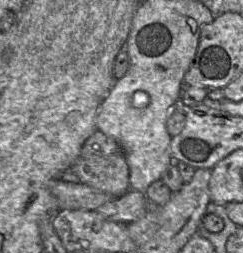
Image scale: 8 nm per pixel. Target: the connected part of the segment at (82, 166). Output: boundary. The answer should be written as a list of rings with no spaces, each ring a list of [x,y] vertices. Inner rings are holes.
[[[100,130],[83,144],[79,157],[72,166],[80,183],[121,197],[130,190],[129,166],[119,143]]]

